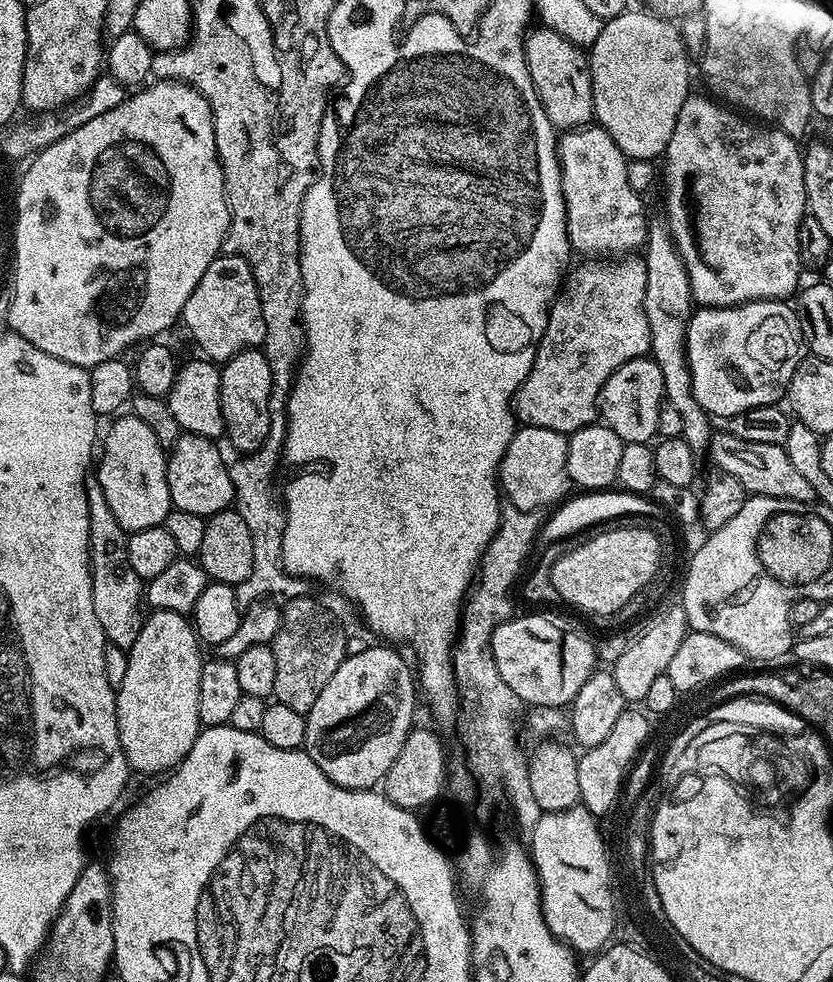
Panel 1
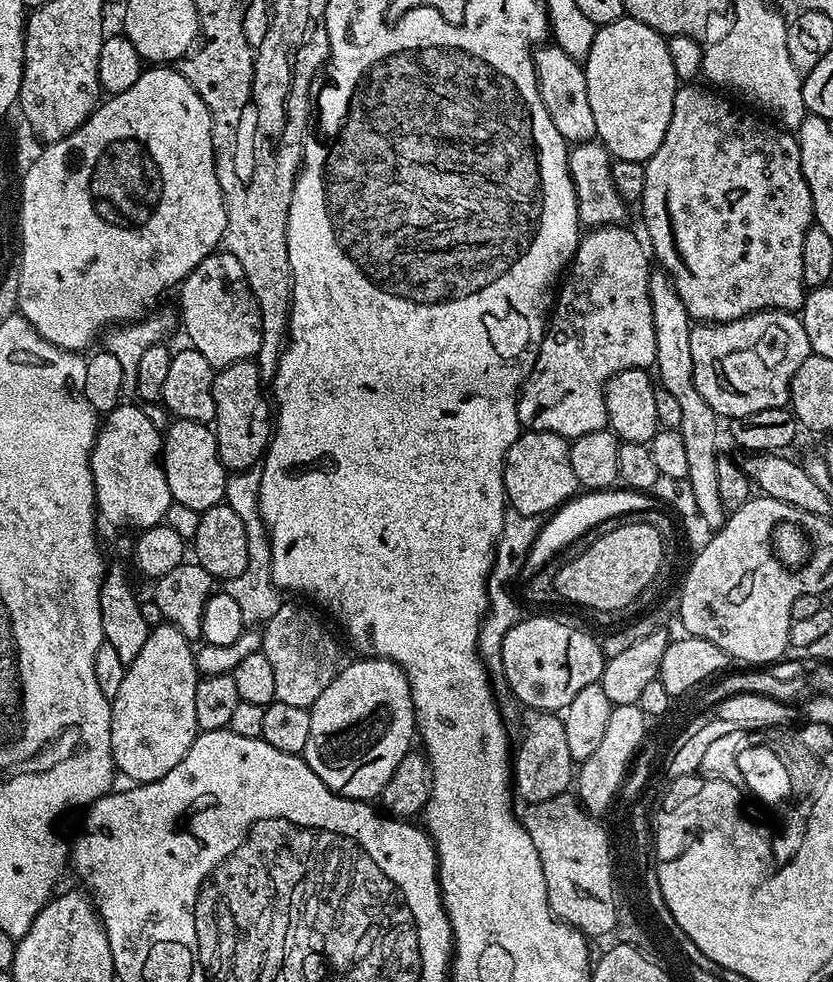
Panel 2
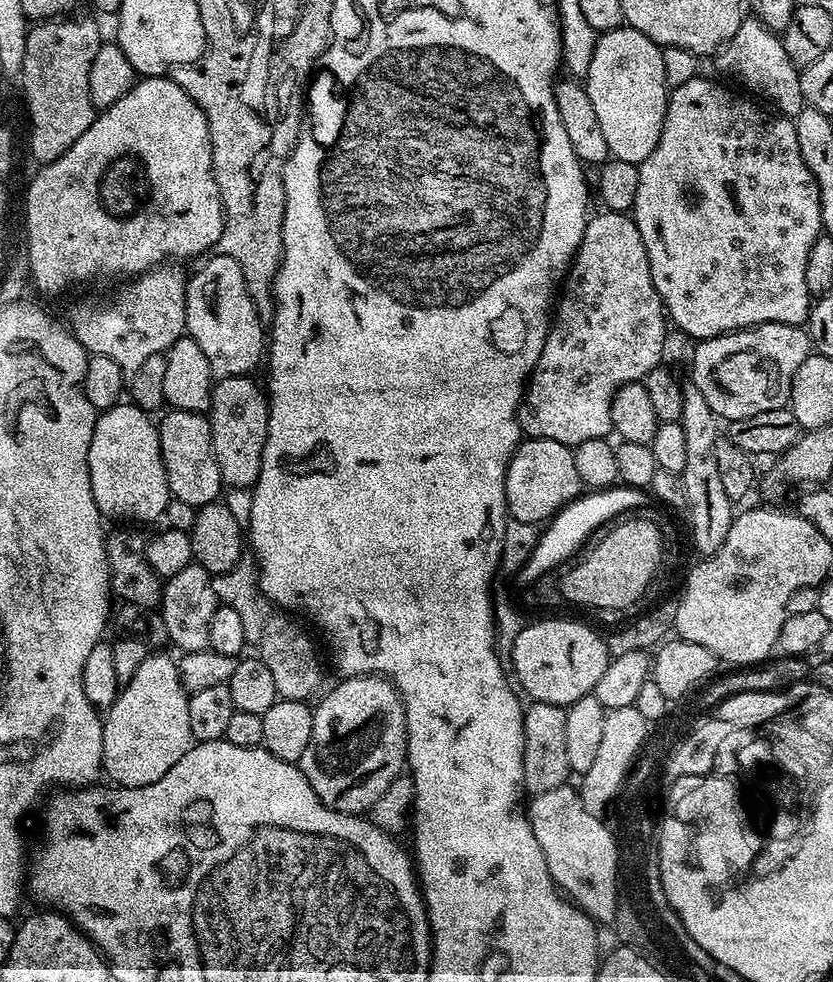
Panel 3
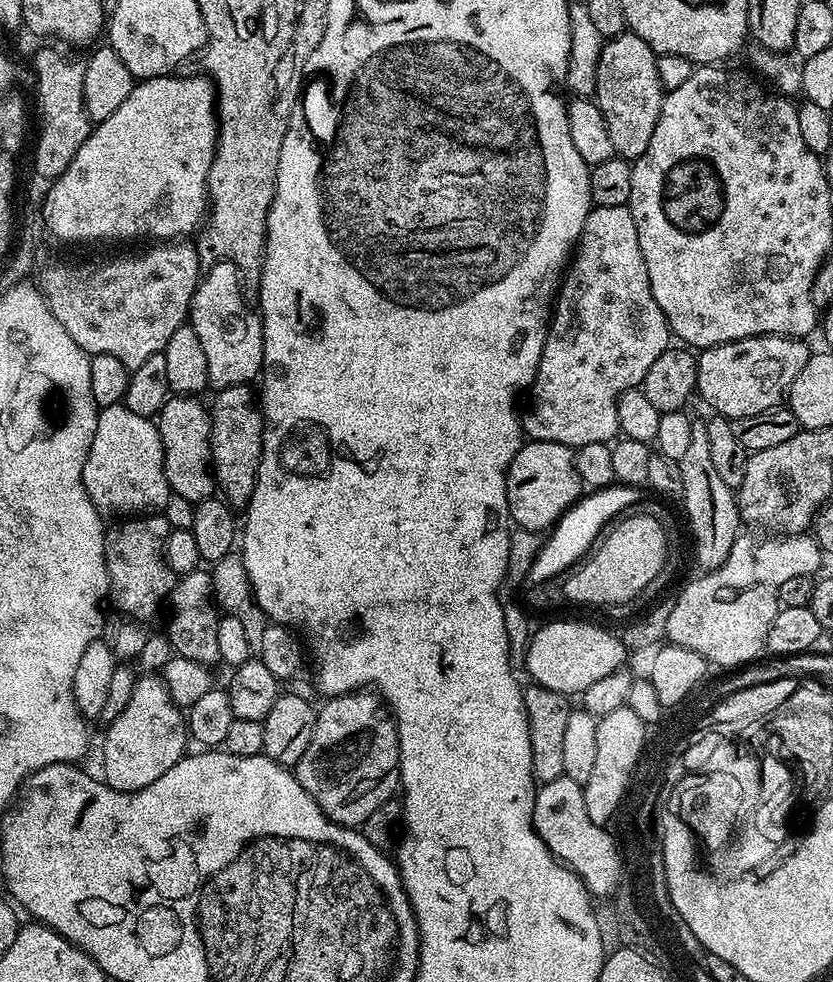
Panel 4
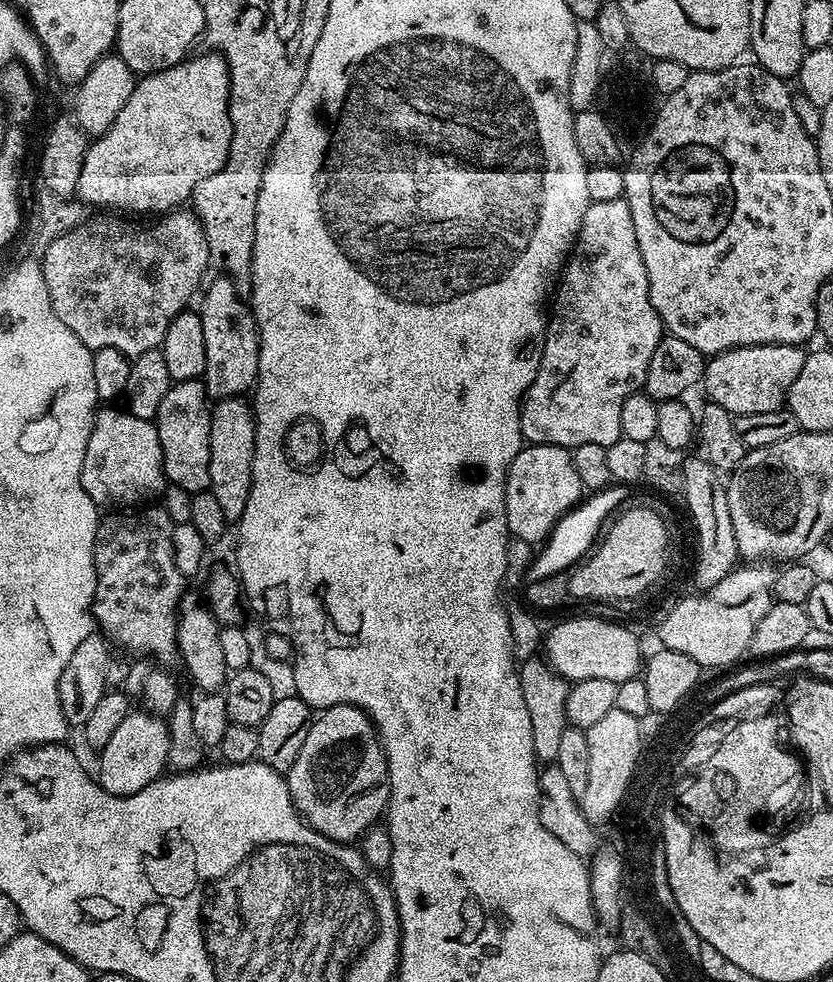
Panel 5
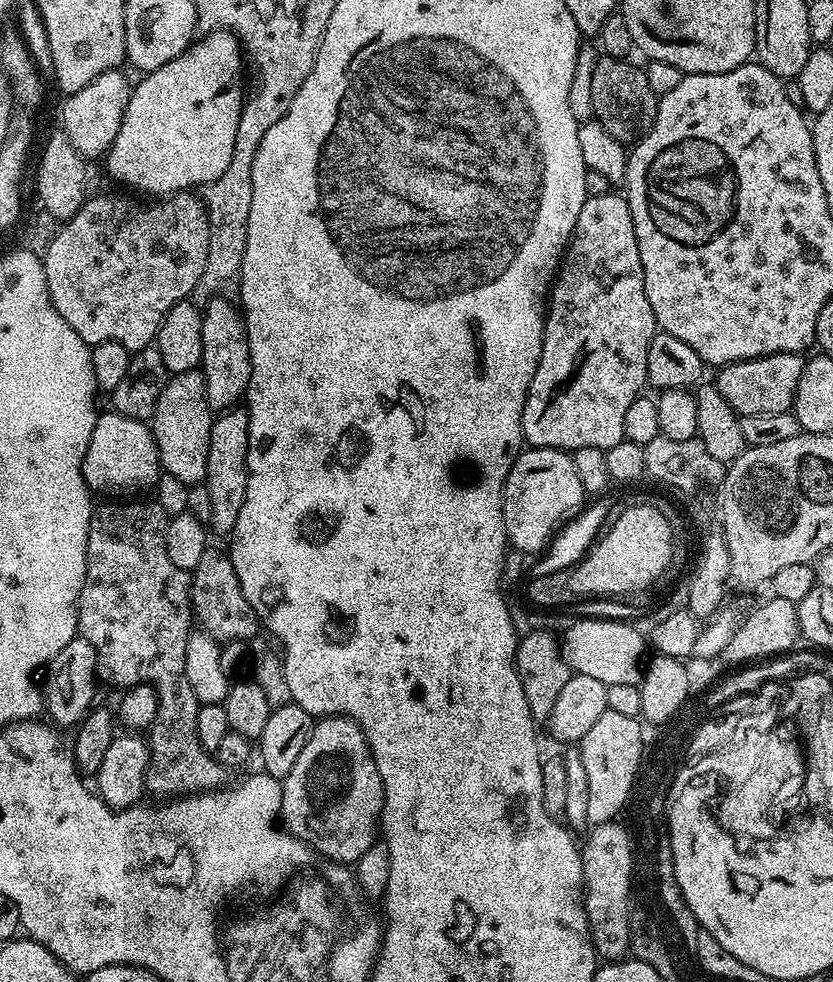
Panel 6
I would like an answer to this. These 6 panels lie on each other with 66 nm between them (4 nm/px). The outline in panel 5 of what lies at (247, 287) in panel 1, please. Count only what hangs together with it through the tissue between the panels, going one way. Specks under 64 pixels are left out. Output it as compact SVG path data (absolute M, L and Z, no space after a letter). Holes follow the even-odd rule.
M217 275L217 280L203 289L199 297L198 311L202 318L202 335L206 341L206 370L203 374L204 389L213 401L225 400L231 396L251 393L258 378L260 357L260 335L252 309L242 297L235 280L227 275Z

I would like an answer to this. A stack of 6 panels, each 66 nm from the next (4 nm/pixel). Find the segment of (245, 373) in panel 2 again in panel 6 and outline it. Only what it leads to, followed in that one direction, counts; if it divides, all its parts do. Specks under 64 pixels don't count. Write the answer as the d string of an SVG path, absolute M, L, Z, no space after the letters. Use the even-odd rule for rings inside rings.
M237 406L221 411L212 422L210 450L206 458L206 483L210 490L212 508L207 523L213 533L224 532L224 534L230 534L238 522L238 514L242 511L242 502L246 502L246 486L248 485L247 453L247 407Z

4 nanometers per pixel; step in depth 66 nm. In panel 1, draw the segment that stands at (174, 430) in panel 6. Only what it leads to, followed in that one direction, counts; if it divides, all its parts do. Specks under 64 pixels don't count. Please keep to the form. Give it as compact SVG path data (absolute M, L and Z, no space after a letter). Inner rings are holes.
M184 432L167 453L168 485L173 508L207 518L219 512L227 512L233 507L236 498L234 482L230 482L229 465L226 460L224 464L216 446L216 440Z

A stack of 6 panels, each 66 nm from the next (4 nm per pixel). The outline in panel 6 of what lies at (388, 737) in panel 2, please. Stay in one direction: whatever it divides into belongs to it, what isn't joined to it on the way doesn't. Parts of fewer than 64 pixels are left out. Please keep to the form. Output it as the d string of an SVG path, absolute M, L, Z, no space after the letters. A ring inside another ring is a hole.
M325 716L317 719L312 726L310 738L306 738L306 746L302 746L302 754L298 754L298 762L294 762L294 770L290 770L290 774L285 776L282 781L282 802L280 803L280 820L283 827L300 840L304 844L308 844L320 853L321 856L328 857L329 860L335 860L337 864L355 865L358 858L362 858L362 854L366 854L366 850L370 850L372 844L378 840L378 825L380 822L380 811L384 805L384 787L382 786L382 774L378 774L378 766L374 762L374 754L370 750L370 746L366 742L364 732L357 726L348 716Z

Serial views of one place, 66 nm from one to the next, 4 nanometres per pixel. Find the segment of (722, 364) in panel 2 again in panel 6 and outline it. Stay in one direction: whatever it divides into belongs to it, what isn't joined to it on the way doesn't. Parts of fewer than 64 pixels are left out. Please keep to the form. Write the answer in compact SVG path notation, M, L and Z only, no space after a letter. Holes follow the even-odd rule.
M775 352L753 360L725 364L714 377L716 389L730 402L740 416L746 414L782 414L789 411L798 390L798 378L802 378L805 357L795 352Z

